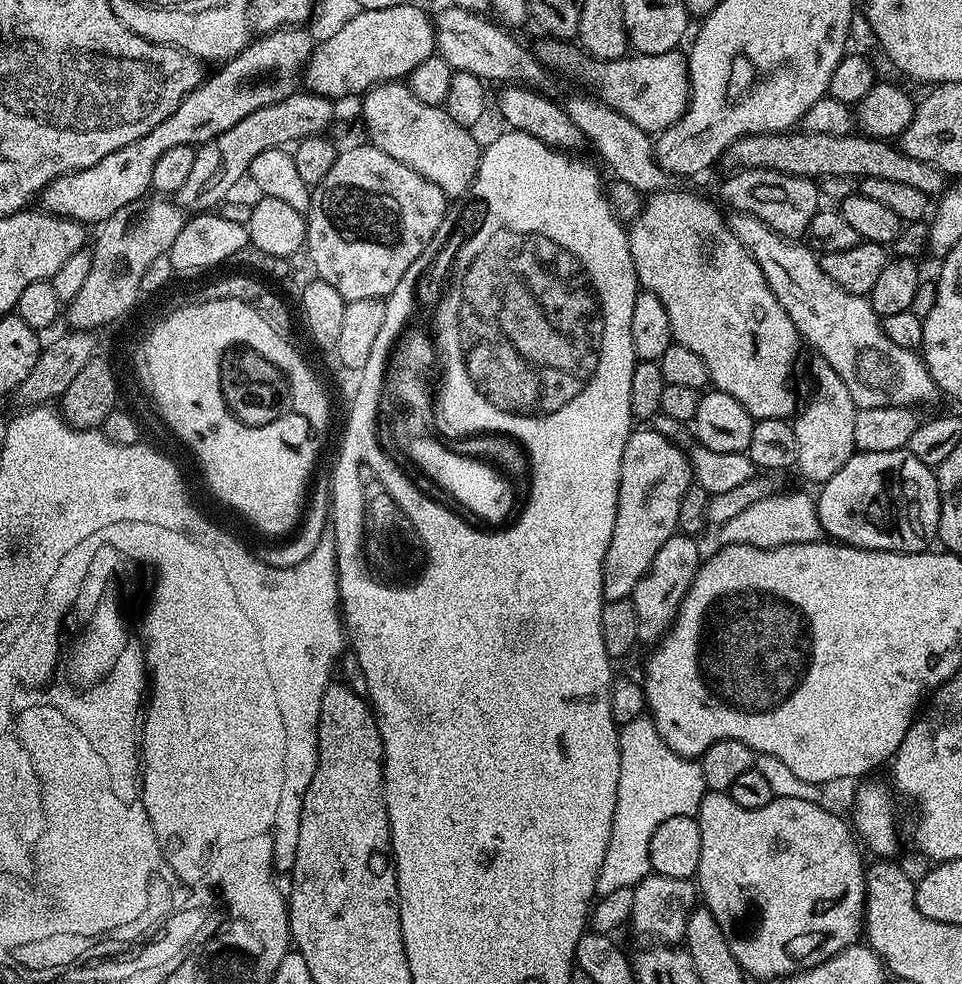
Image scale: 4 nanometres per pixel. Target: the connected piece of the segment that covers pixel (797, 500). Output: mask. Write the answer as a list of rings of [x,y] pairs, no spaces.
[[[788,492],[785,496],[769,494],[758,502],[747,504],[737,516],[722,526],[724,544],[749,544],[759,548],[777,548],[787,544],[805,544],[824,540],[824,527],[818,518],[813,493]]]

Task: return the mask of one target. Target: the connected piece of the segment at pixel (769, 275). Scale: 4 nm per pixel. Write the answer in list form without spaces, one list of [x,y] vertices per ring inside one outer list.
[[[733,211],[731,215],[726,220],[728,229],[734,234],[734,238],[738,238],[738,242],[742,242],[742,246],[746,246],[754,262],[758,262],[770,290],[786,310],[790,322],[794,322],[794,326],[800,332],[801,341],[808,343],[809,340],[816,347],[815,353],[826,358],[826,362],[834,366],[838,378],[846,382],[846,390],[850,390],[850,398],[854,398],[857,409],[874,406],[911,408],[928,404],[938,396],[934,378],[930,378],[923,359],[911,348],[894,346],[894,342],[886,338],[881,317],[876,315],[867,296],[850,294],[842,290],[838,282],[826,278],[826,270],[822,270],[820,265],[820,256],[807,243],[781,236],[769,224],[754,218],[754,214]]]

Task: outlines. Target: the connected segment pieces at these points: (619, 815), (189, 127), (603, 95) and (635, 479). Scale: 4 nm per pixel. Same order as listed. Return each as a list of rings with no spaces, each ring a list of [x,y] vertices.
[[[647,715],[639,716],[619,725],[620,737],[620,773],[618,774],[618,802],[614,806],[614,826],[610,830],[610,842],[606,846],[606,858],[602,858],[602,866],[598,870],[596,891],[600,896],[610,894],[610,890],[633,889],[636,883],[652,872],[650,866],[650,838],[654,838],[654,830],[666,822],[666,818],[675,816],[696,816],[706,791],[702,770],[695,759],[679,756],[658,734],[656,723]]]
[[[293,26],[265,32],[256,39],[237,56],[223,61],[219,65],[220,72],[213,76],[211,73],[204,79],[180,103],[178,110],[174,110],[170,118],[158,122],[150,134],[130,142],[130,146],[106,154],[106,158],[94,162],[94,166],[86,170],[67,172],[49,182],[38,197],[39,203],[44,203],[41,204],[43,211],[64,216],[67,220],[79,220],[85,226],[99,225],[118,214],[122,206],[130,206],[130,202],[149,195],[154,165],[166,150],[183,144],[199,146],[210,142],[218,134],[230,130],[230,126],[242,122],[246,114],[254,114],[254,110],[262,110],[262,106],[278,102],[297,91],[298,73],[308,64],[314,49],[311,33],[303,27]]]
[[[551,38],[545,41],[534,46],[534,53],[546,69],[557,73],[565,72],[566,75],[581,80],[586,87],[593,88],[588,90],[598,94],[599,99],[634,122],[634,126],[638,126],[643,132],[665,132],[684,117],[690,99],[688,61],[679,51],[653,56],[629,54],[620,60],[594,60],[571,43]]]
[[[646,426],[646,428],[633,431],[632,435],[628,437],[626,442],[626,450],[622,450],[622,474],[620,475],[620,481],[618,482],[618,510],[616,511],[616,517],[614,518],[614,534],[610,534],[610,546],[606,550],[604,555],[604,598],[605,601],[611,602],[614,600],[626,600],[629,599],[634,590],[634,586],[638,586],[638,582],[646,573],[648,573],[648,567],[652,565],[652,559],[654,554],[658,554],[658,550],[662,550],[662,542],[666,542],[674,535],[677,535],[679,522],[679,506],[686,497],[688,487],[693,487],[694,479],[692,473],[692,466],[689,460],[689,453],[683,448],[680,449],[679,443],[675,439],[670,437],[664,437],[662,434],[655,431],[652,426]]]

